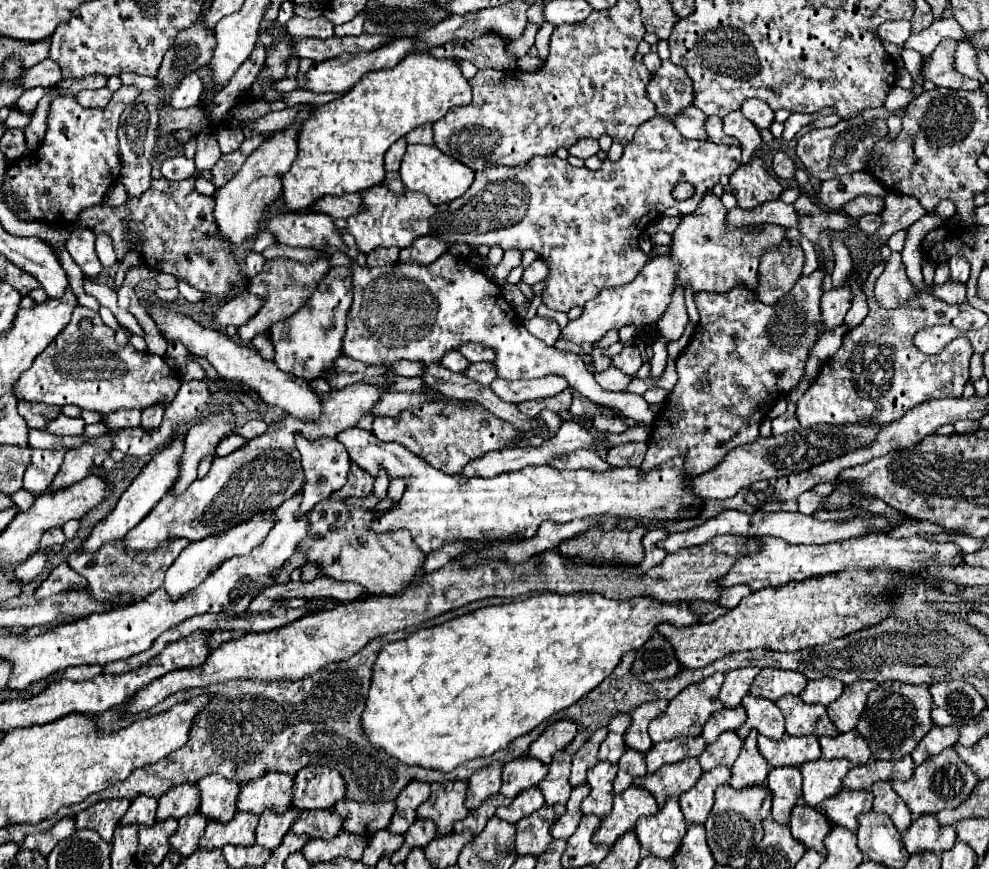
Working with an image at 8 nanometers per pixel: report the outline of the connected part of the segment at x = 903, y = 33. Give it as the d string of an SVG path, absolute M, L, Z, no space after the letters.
M907 20L885 22L883 26L879 26L879 36L893 44L903 44L911 36L911 24Z

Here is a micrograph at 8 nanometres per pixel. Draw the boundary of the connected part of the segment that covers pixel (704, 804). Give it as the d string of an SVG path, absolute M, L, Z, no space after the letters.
M719 766L711 772L703 772L697 786L679 796L679 804L687 824L703 824L713 808L715 790L721 784L727 784L731 778L731 770L727 766Z

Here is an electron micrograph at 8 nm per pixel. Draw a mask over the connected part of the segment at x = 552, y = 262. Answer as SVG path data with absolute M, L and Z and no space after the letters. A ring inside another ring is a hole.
M655 116L643 122L631 144L625 146L625 152L619 162L603 160L601 170L575 168L567 160L557 156L537 156L521 166L489 166L475 174L473 186L457 200L433 206L425 194L405 190L403 194L393 194L385 184L377 184L371 190L363 190L363 210L355 216L347 218L347 232L353 234L357 250L361 254L369 254L379 246L399 246L405 248L419 236L435 236L449 244L465 242L469 246L501 246L503 250L535 250L541 260L549 264L549 276L545 278L547 290L543 292L543 304L553 310L569 312L573 306L585 306L591 298L595 298L605 288L625 286L633 282L639 270L647 264L649 256L639 248L639 238L651 222L661 218L661 214L675 206L681 214L691 214L697 210L703 194L711 192L711 188L719 182L721 174L733 174L741 166L741 148L713 144L703 140L687 140L675 130L675 124L665 116ZM679 182L695 184L695 196L677 202L671 196L671 190ZM617 206L623 210L619 212Z

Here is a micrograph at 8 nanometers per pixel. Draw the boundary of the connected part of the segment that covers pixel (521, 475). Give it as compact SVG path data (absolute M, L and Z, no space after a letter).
M347 428L337 434L337 440L345 446L349 458L373 476L377 476L381 464L389 478L403 478L407 482L407 490L397 508L385 512L373 522L373 530L389 532L407 528L413 542L423 552L431 552L443 546L443 542L455 540L483 540L517 532L531 538L545 520L569 522L599 514L611 514L615 518L681 520L697 518L705 508L705 500L695 498L689 490L691 478L685 472L685 458L673 458L647 474L639 474L639 468L609 468L605 472L595 472L525 466L517 472L499 474L495 478L471 478L465 484L459 484L459 476L433 470L423 458L407 452L407 448L381 442L367 430Z

